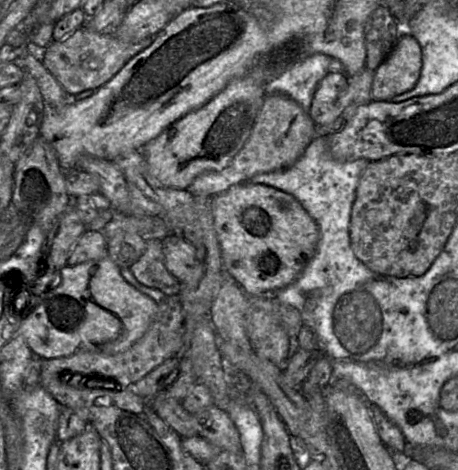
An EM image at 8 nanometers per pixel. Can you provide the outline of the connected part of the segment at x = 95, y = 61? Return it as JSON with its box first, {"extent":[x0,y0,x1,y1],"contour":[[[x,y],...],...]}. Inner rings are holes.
{"extent":[43,24,155,95],"contour":[[[84,24],[69,36],[52,41],[46,46],[43,63],[64,90],[75,95],[85,90],[98,89],[110,81],[123,66],[140,51],[147,48],[155,36],[135,42],[123,42],[113,33],[95,32]]]}

